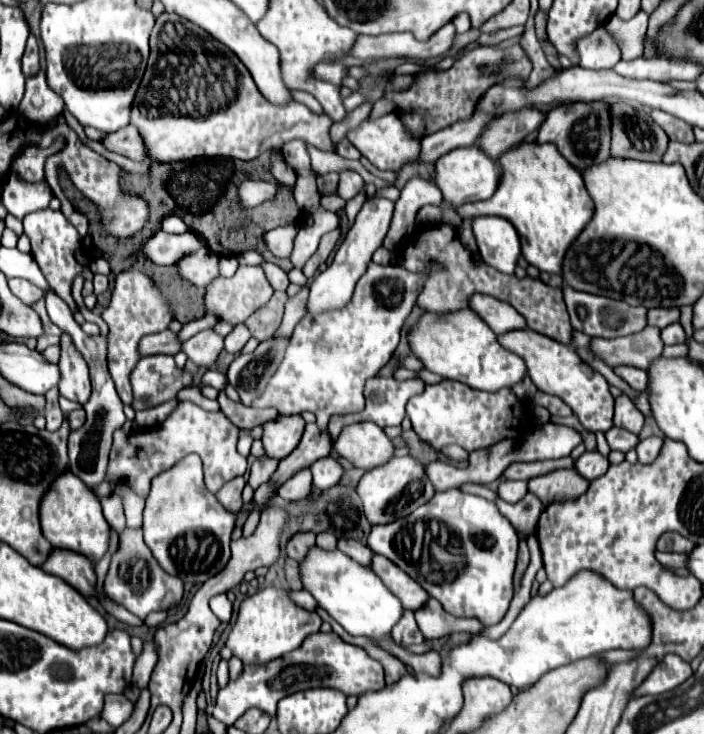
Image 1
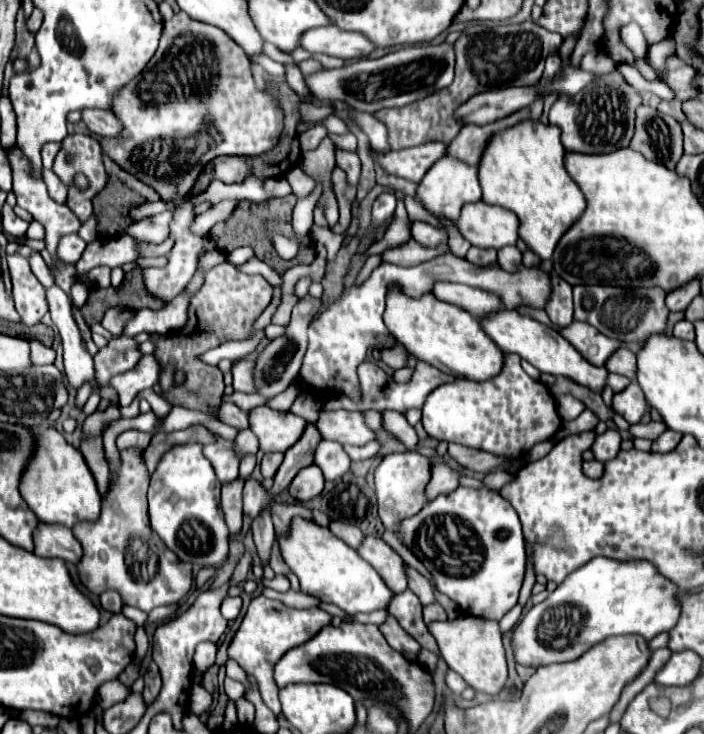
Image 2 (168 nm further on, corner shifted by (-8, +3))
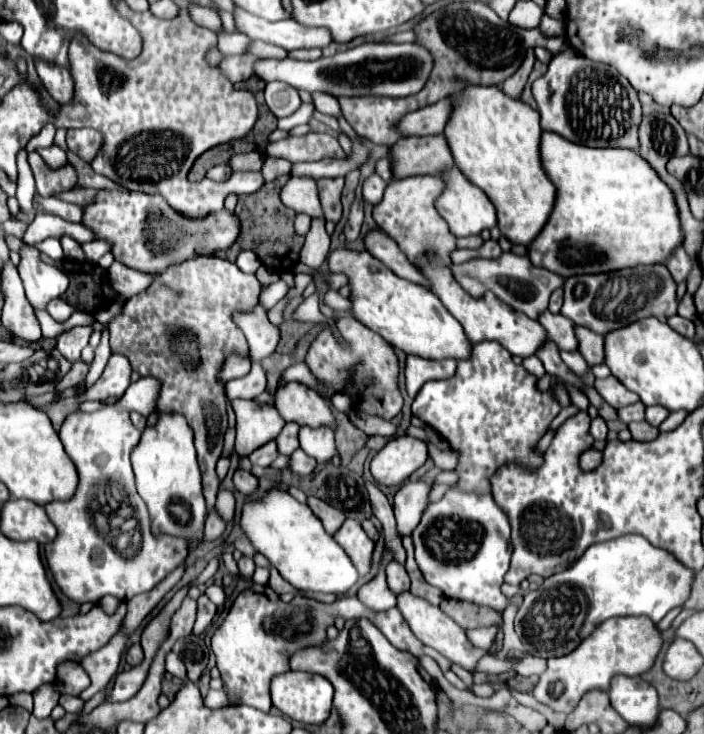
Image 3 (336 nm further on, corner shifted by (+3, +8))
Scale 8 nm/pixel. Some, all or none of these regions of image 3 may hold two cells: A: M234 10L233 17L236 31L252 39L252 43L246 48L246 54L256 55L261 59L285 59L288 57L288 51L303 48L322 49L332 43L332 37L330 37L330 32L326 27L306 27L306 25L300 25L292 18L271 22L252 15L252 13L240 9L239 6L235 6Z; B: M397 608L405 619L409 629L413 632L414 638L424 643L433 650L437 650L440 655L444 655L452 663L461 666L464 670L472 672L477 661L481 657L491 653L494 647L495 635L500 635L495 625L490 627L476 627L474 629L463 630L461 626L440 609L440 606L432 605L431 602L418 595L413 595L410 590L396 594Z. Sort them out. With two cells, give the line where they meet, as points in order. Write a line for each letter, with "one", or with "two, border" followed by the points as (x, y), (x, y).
A: two, border (252, 40), (259, 39), (280, 46), (287, 52)
B: two, border (465, 630), (464, 634), (476, 646), (489, 652)

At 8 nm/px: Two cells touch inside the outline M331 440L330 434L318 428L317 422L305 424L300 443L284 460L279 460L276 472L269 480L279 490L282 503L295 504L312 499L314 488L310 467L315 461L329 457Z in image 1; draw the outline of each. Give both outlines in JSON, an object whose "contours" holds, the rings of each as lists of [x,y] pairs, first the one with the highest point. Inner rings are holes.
{"contours":[[[[317,422],[305,424],[300,443],[290,455],[284,457],[284,460],[279,460],[276,472],[269,480],[270,483],[274,485],[276,490],[279,490],[279,487],[298,471],[310,468],[312,463],[323,459],[323,457],[329,457],[331,440],[330,434],[318,428]]],[[[304,468],[279,487],[278,495],[283,499],[282,503],[295,504],[313,497],[313,475],[310,468]]]]}

